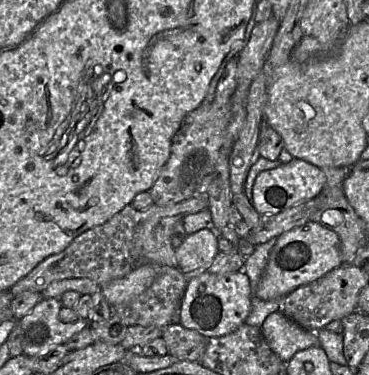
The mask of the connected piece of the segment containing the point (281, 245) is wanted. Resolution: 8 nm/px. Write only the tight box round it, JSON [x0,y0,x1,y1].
[258,222,342,301]

